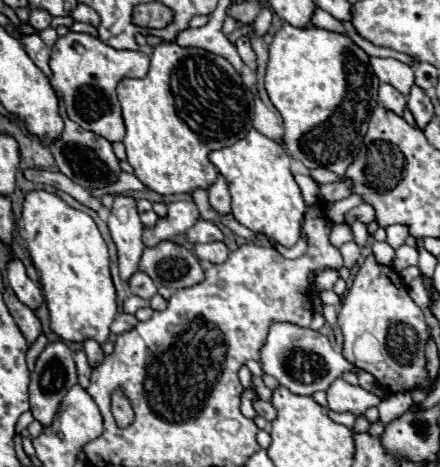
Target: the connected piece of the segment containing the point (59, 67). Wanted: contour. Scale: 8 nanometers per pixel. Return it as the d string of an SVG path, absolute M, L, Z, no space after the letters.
M68 32L58 38L52 46L52 78L50 84L56 94L64 100L66 112L82 128L104 136L110 142L120 142L124 138L124 120L120 112L120 102L116 96L116 84L122 78L140 78L148 72L150 56L132 50L114 50L90 34Z

